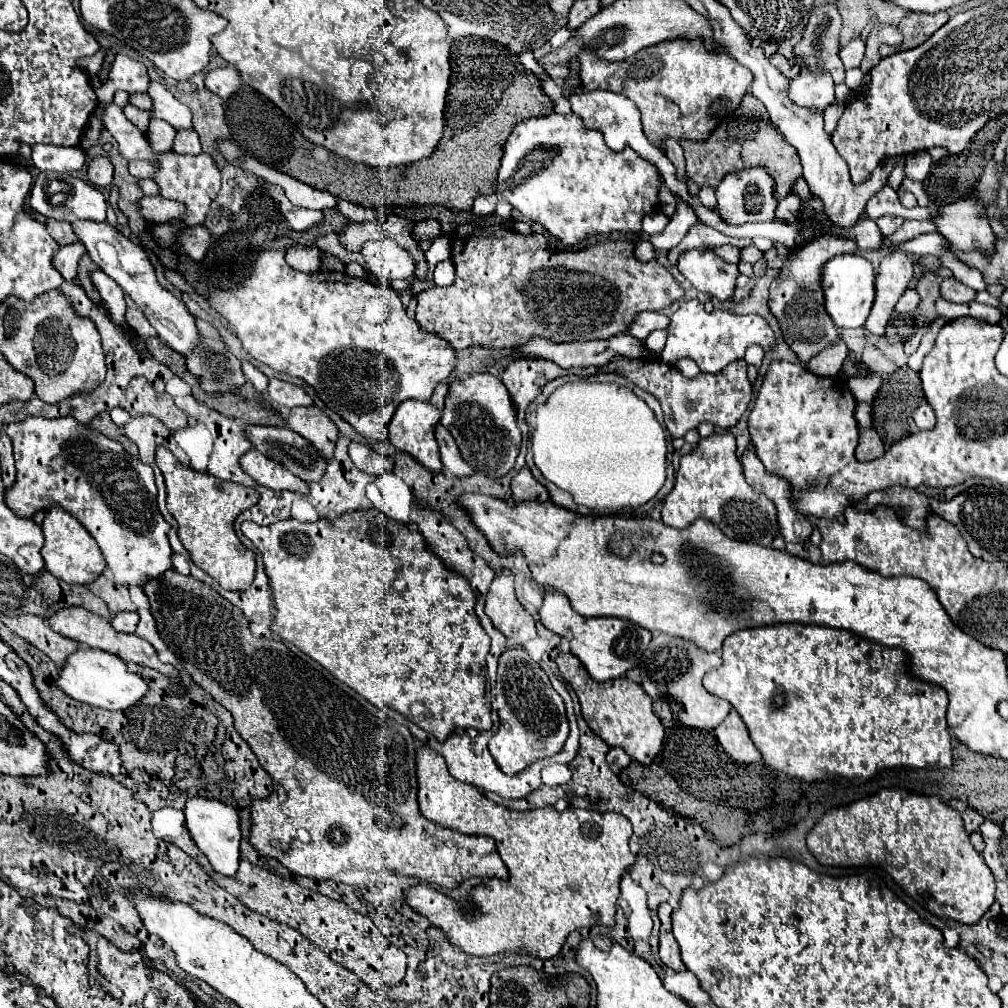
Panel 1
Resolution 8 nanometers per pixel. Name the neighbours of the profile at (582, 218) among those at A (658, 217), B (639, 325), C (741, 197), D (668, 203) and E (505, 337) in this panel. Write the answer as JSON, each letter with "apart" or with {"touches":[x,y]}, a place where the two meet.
{"A":{"touches":[645,216]},"B":"apart","C":"apart","D":{"touches":[658,194]},"E":{"touches":[571,248]}}

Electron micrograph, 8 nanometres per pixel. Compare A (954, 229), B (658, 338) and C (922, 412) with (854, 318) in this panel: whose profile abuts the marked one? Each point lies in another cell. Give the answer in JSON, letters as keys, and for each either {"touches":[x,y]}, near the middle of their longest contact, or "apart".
{"A":"apart","B":"apart","C":"apart"}

